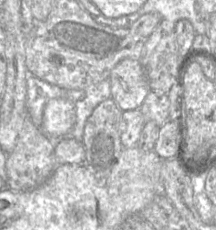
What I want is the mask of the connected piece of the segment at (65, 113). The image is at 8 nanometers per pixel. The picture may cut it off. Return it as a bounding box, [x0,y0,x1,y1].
[41,98,75,139]

